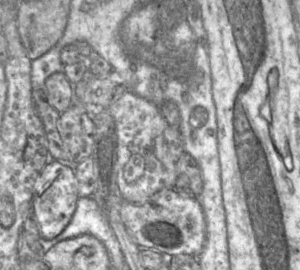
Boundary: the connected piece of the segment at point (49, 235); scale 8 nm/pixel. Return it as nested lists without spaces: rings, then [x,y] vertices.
[[[50,160],[36,182],[32,207],[42,240],[51,240],[57,237],[69,224],[75,212],[80,197],[74,167],[71,164]]]

